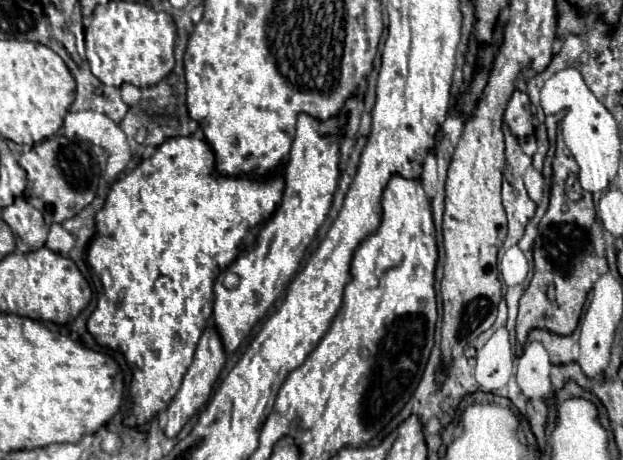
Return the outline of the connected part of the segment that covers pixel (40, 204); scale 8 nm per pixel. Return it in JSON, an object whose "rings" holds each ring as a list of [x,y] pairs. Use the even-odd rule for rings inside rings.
{"rings":[[[54,136],[34,144],[32,150],[20,156],[18,164],[28,172],[28,186],[24,190],[24,200],[36,206],[44,214],[48,226],[80,214],[96,196],[100,166],[88,142]]]}

